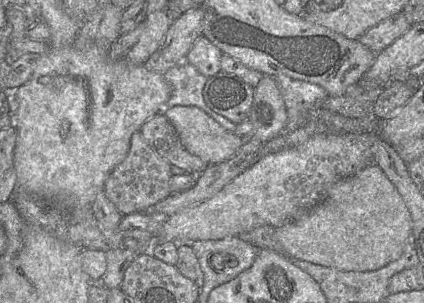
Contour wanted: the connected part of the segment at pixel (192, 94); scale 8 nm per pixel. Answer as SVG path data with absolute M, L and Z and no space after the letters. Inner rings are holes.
M184 63L169 68L163 73L163 78L171 85L172 93L164 108L173 106L195 106L203 110L221 127L233 132L235 123L213 111L204 101L203 89L208 77L195 67Z

